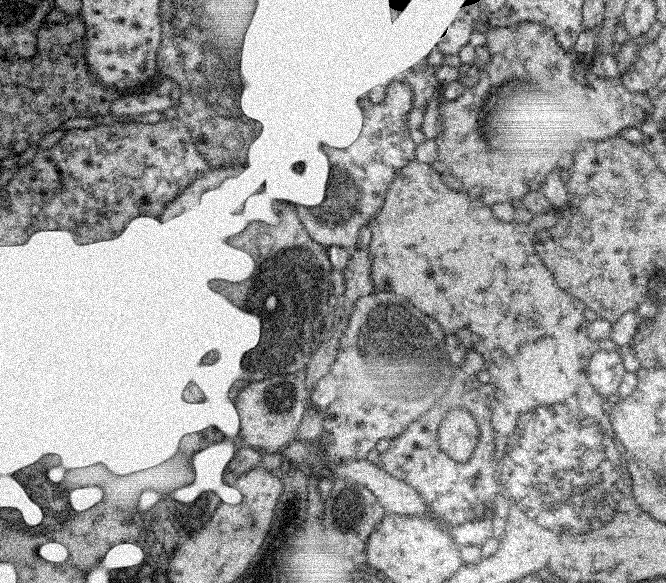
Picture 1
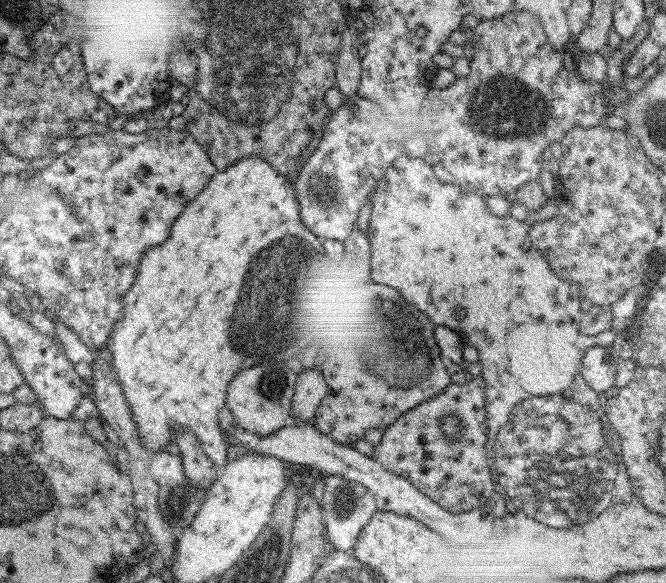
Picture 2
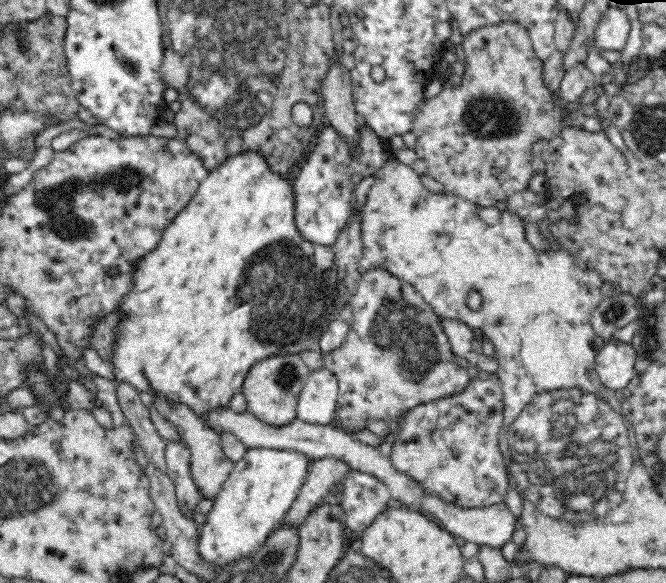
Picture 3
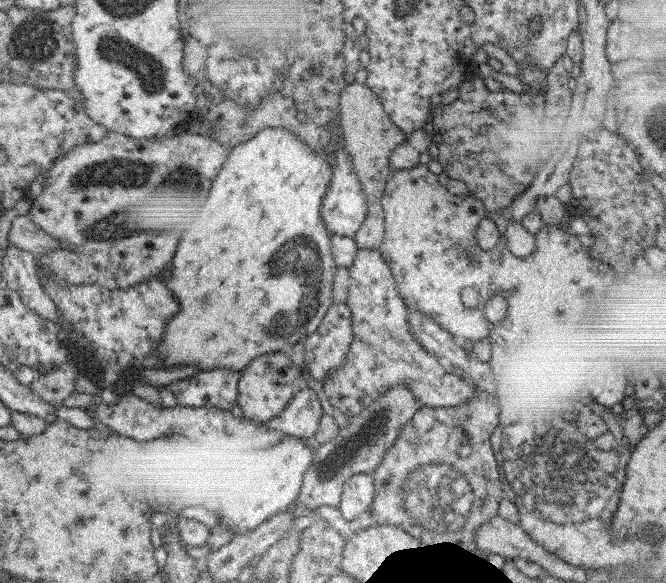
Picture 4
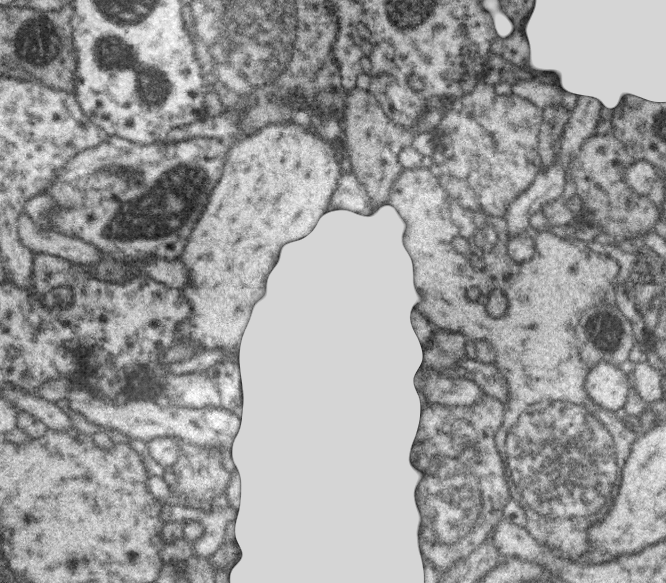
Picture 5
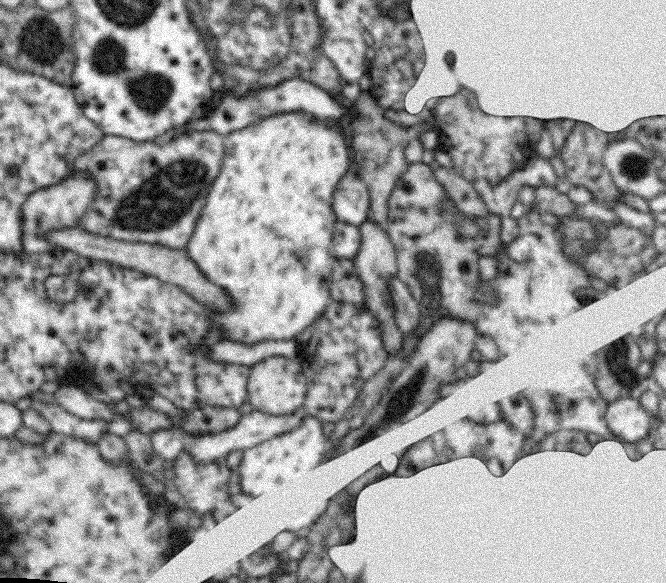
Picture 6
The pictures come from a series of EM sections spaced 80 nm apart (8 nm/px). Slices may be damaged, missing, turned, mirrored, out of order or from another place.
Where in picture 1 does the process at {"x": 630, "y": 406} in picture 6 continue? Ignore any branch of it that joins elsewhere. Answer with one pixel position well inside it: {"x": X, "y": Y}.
{"x": 604, "y": 374}

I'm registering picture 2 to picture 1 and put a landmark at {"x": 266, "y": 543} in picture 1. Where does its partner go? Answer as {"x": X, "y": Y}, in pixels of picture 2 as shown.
{"x": 258, "y": 535}

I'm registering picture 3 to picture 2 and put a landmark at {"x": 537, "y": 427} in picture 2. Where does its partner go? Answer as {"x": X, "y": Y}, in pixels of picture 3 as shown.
{"x": 550, "y": 421}

